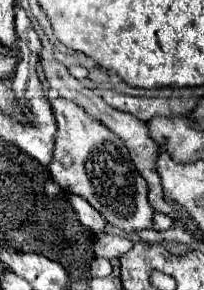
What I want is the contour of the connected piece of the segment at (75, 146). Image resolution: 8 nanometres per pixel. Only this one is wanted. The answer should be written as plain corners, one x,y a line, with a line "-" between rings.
64,98
52,100
58,132
54,136
54,158
50,176
64,190
82,196
94,206
108,226
124,232
152,228
152,208
148,204
148,182
138,172
122,140
90,118
80,106

